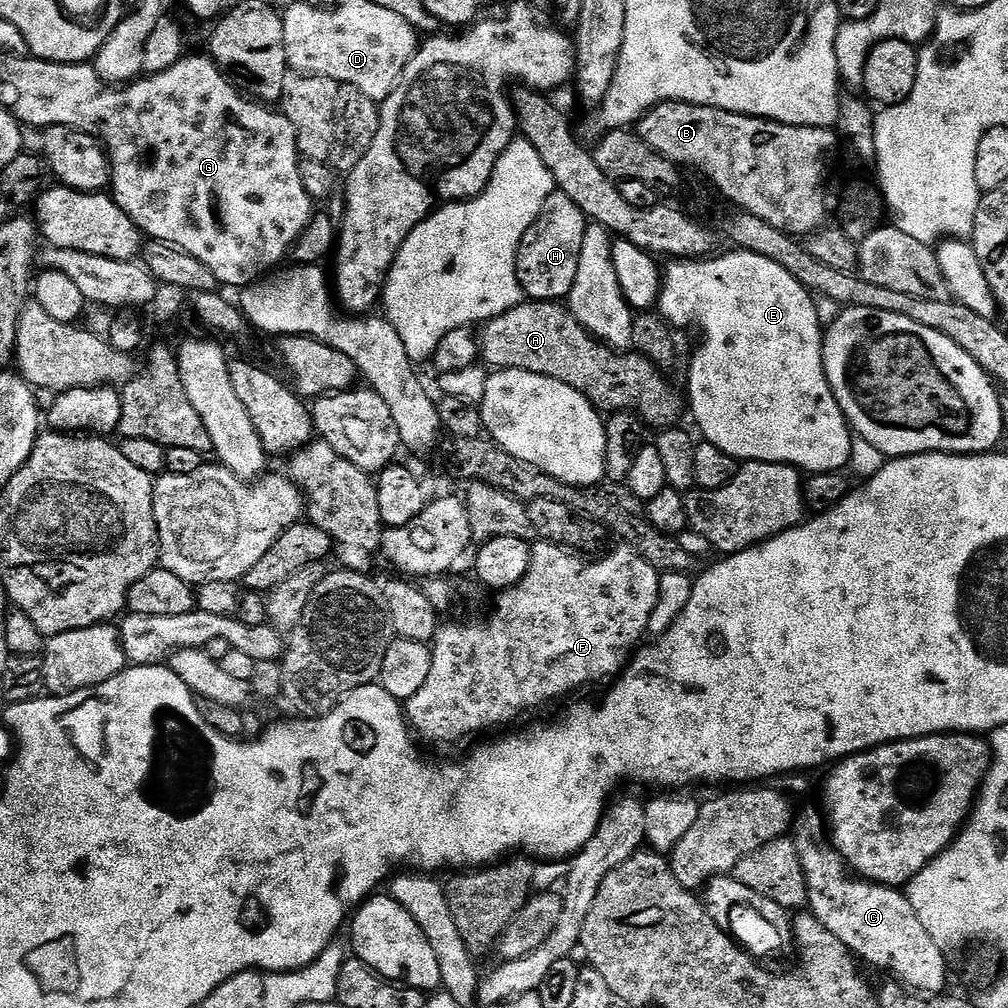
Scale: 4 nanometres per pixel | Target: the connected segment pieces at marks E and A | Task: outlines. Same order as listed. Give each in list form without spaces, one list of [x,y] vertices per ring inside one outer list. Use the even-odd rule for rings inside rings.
[[[731,250],[725,256],[713,255],[711,258],[684,258],[672,264],[663,273],[662,283],[658,293],[658,303],[660,302],[659,315],[673,329],[688,328],[691,324],[700,323],[700,328],[704,331],[701,338],[701,348],[692,356],[692,361],[688,364],[688,400],[686,396],[686,408],[692,411],[692,416],[696,419],[696,424],[700,427],[703,438],[717,453],[732,457],[736,462],[747,462],[749,460],[761,460],[771,464],[791,464],[793,468],[804,474],[836,474],[852,456],[854,445],[853,433],[850,431],[848,419],[838,406],[836,396],[830,391],[828,383],[828,373],[824,371],[824,341],[822,339],[822,324],[820,328],[821,315],[816,308],[816,300],[813,293],[797,282],[794,274],[790,274],[778,262],[770,262],[770,258],[762,258],[753,252],[743,250]]]
[[[520,302],[516,307],[506,310],[500,316],[487,321],[483,325],[484,333],[478,336],[478,352],[489,364],[492,370],[507,370],[517,368],[525,374],[543,378],[545,381],[557,380],[566,382],[574,390],[578,390],[583,396],[595,404],[597,409],[604,414],[617,412],[635,413],[640,420],[648,422],[648,419],[656,420],[657,429],[664,430],[669,427],[668,420],[660,416],[663,412],[676,412],[682,408],[682,400],[671,396],[672,388],[656,373],[657,365],[639,351],[624,350],[621,356],[611,356],[607,347],[601,346],[588,332],[571,319],[565,305],[560,302]]]

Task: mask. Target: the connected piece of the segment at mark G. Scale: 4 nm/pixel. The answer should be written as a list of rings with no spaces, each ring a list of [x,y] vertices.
[[[185,55],[176,65],[162,70],[156,75],[145,75],[127,86],[116,89],[107,88],[106,81],[96,73],[91,63],[60,64],[41,61],[40,70],[44,74],[39,79],[37,88],[30,91],[30,98],[20,104],[17,119],[25,126],[34,126],[37,130],[53,128],[55,124],[65,124],[76,132],[85,132],[87,136],[96,137],[97,141],[106,149],[112,165],[112,179],[110,181],[110,195],[122,211],[135,222],[145,237],[161,240],[162,245],[188,252],[198,262],[205,263],[213,271],[221,285],[229,284],[233,290],[239,290],[254,280],[261,279],[265,274],[271,273],[276,264],[284,255],[289,255],[290,249],[295,245],[297,238],[304,233],[304,227],[309,224],[314,215],[313,198],[306,192],[302,184],[300,165],[302,157],[300,149],[296,146],[296,128],[287,116],[279,111],[271,112],[254,101],[244,101],[240,92],[231,84],[233,81],[222,71],[215,60],[204,56]]]

